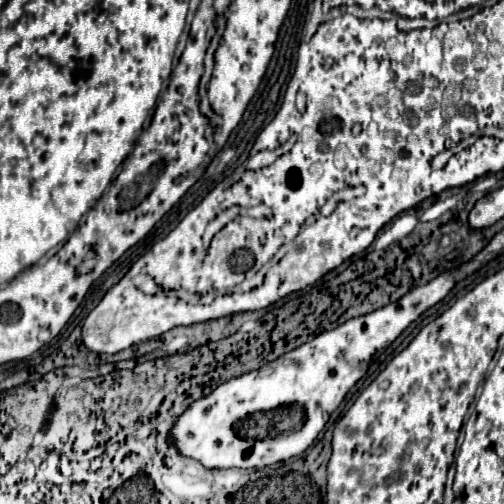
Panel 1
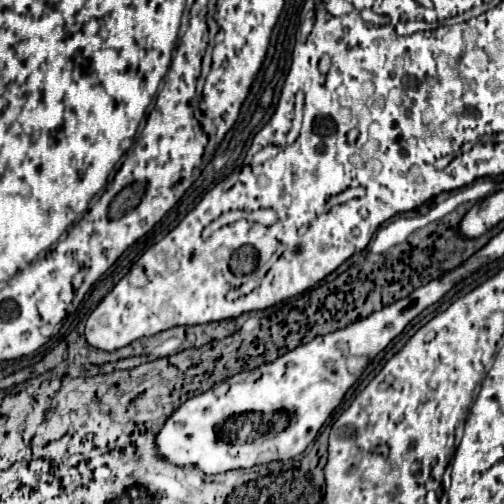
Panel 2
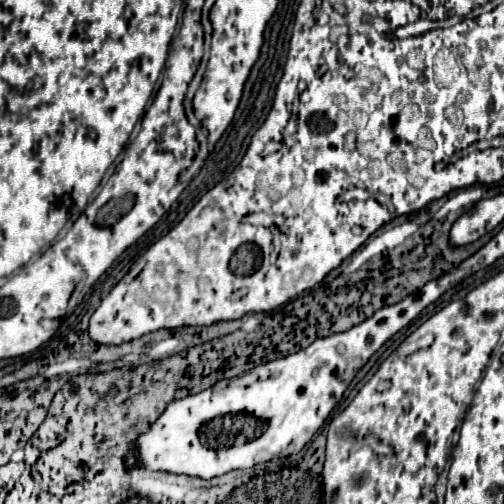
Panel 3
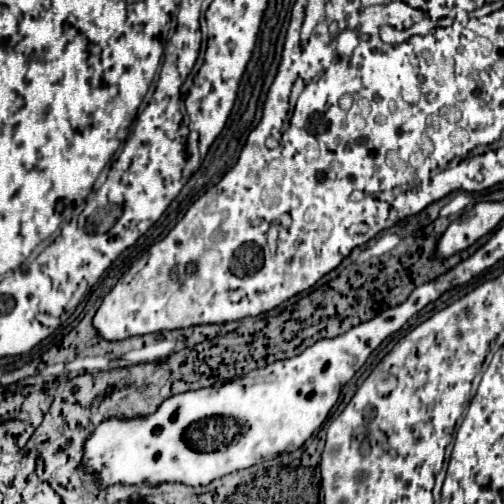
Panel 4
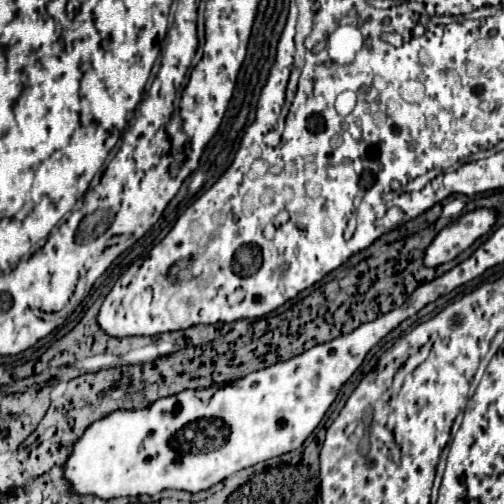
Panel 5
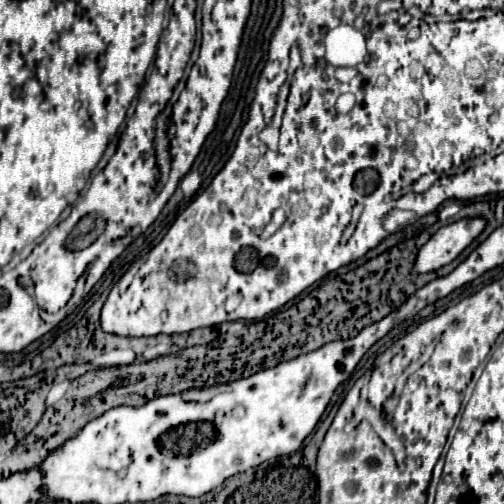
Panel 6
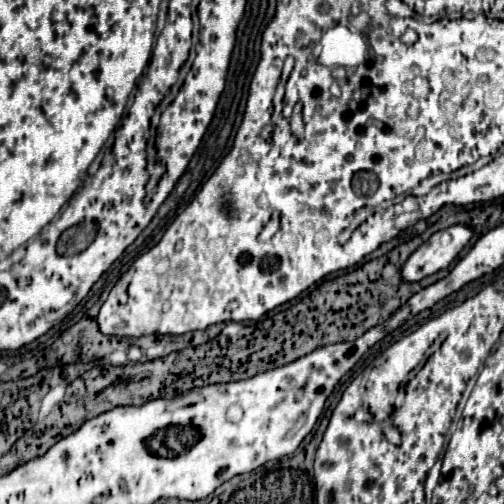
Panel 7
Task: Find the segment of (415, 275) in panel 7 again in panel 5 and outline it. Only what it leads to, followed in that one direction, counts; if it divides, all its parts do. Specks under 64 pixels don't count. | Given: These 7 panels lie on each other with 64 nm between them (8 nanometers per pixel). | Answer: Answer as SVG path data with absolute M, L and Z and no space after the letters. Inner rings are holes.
M480 208L468 214L462 214L446 228L442 228L436 238L424 250L424 266L436 268L444 262L454 260L460 252L474 244L476 238L486 234L496 222L496 212L488 208Z

